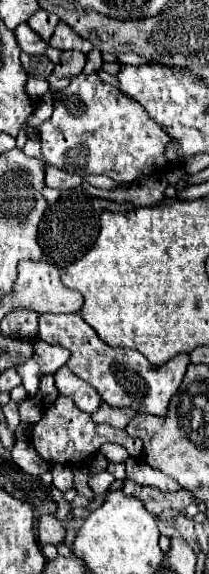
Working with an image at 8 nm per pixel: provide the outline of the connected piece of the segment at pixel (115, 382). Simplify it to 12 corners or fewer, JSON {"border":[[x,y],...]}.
{"border":[[78,313],[40,315],[39,337],[112,407],[166,415],[188,353],[154,367],[106,345]]}

